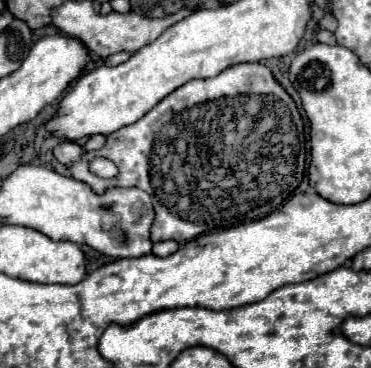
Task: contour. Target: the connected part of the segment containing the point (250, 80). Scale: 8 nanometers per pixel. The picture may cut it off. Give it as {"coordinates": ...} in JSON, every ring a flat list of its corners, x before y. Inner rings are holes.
{"coordinates":[[235,64,215,78,191,80,183,84,163,98,141,120,109,134,107,144,101,150,83,152,77,142,63,140,59,146,55,146,53,154,71,170,73,178,89,184,95,192,103,192,109,186,137,186,145,190,151,194,155,208,151,240,187,242,209,230,223,230,235,224,253,222,265,218,271,214,271,210,277,210,303,180,307,148,301,114,293,98,273,78,269,68,265,64],[93,156,105,156,113,160,119,168,119,174,111,180,91,174,87,170,87,162]]}

